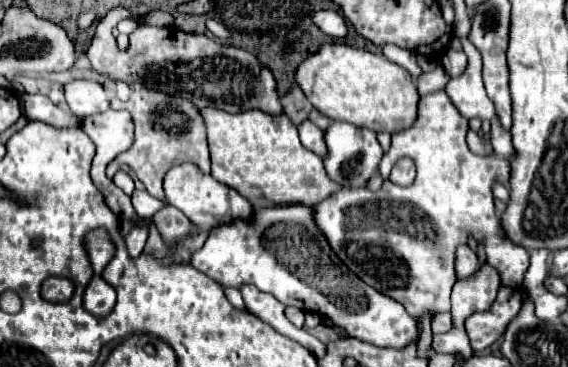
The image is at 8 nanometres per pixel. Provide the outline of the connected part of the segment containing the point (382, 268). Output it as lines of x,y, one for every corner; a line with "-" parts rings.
445,91
429,93
419,99
417,119
413,121
413,125
391,135
391,147
383,155
379,167
379,173
387,173
389,177
393,165
401,157
413,159
417,167
413,185
397,187
389,179
385,179
383,187
375,193
365,189
341,189
339,193
329,195
325,201
313,205
313,219
317,221
321,233
325,233
325,239
329,241
329,247
335,251
335,255
341,257
341,261
367,285
405,305
405,309
415,319
425,311
449,311
449,295
455,283
455,249
467,243
467,235
473,235
477,241
485,237
485,249
489,249
489,243
509,243
503,237
499,219
495,217
491,193
493,181
501,181
507,185
509,163
497,157
473,155
465,143
467,129
467,119
455,109

